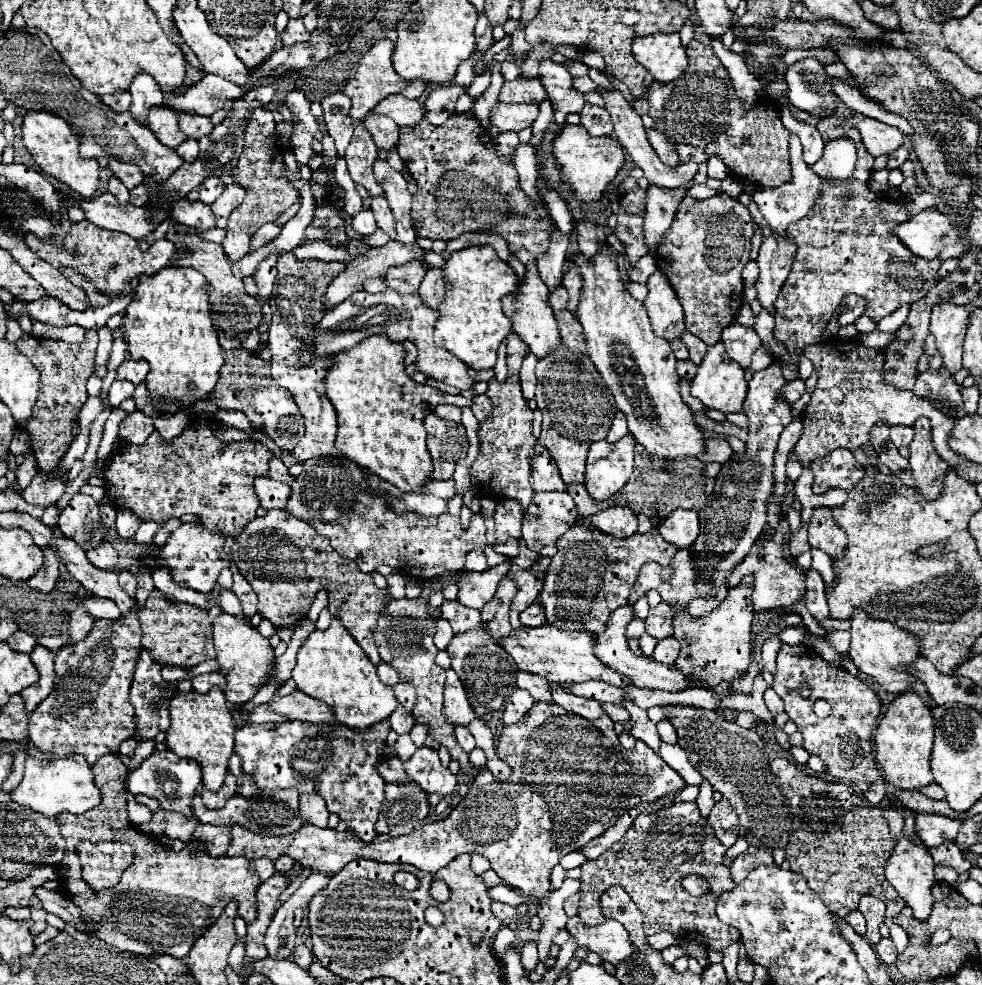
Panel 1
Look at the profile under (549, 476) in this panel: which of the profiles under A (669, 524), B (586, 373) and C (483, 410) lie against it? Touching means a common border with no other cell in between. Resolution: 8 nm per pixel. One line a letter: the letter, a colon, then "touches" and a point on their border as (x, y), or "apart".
A: apart
B: touches (553, 461)
C: apart

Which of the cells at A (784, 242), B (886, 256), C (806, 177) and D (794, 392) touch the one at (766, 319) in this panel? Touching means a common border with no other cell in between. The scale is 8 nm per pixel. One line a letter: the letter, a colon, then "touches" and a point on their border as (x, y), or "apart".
A: touches (767, 311)
B: touches (780, 343)
C: apart
D: apart

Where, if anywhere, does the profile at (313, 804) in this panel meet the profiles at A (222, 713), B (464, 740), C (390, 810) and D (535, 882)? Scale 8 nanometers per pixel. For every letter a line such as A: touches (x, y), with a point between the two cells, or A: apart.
A: apart
B: apart
C: apart
D: touches (317, 826)

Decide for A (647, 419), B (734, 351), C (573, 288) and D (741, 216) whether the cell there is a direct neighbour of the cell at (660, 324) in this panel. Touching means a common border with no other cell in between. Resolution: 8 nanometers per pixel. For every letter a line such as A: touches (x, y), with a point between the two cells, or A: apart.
A: touches (651, 324)
B: apart
C: apart
D: touches (675, 295)

